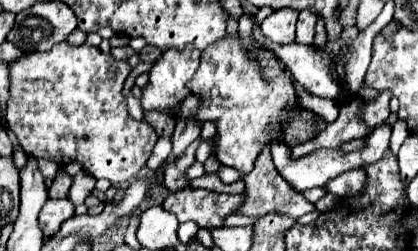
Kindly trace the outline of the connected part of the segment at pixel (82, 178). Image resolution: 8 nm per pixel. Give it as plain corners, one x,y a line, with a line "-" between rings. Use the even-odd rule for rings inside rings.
79,172
73,178
73,186
71,186
67,198
73,202
73,206
79,206
79,204
85,202
85,198
91,194
93,188
95,188
95,178
87,172

